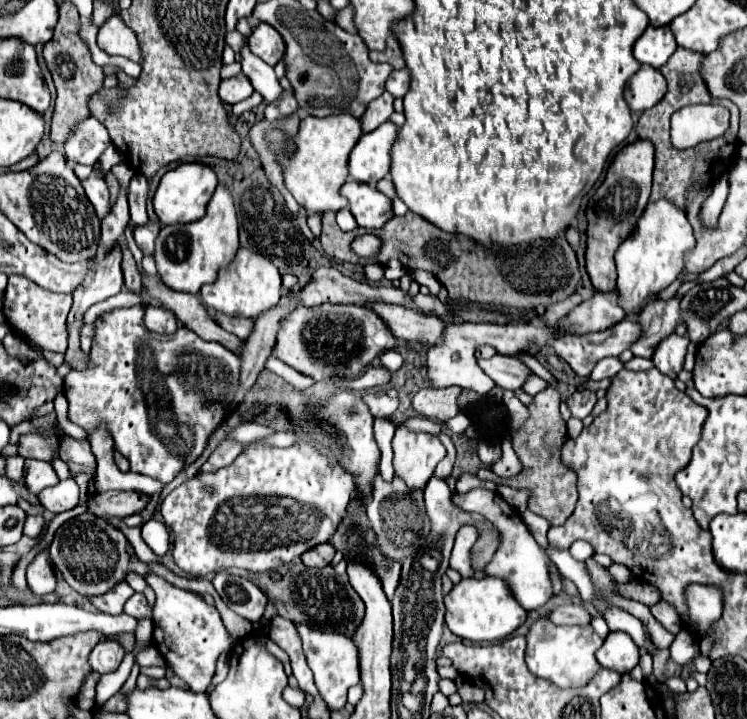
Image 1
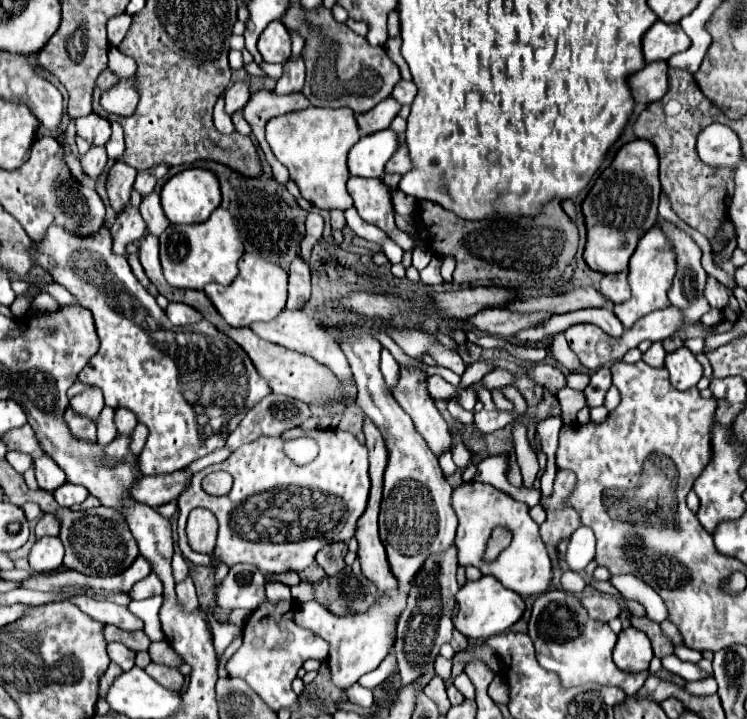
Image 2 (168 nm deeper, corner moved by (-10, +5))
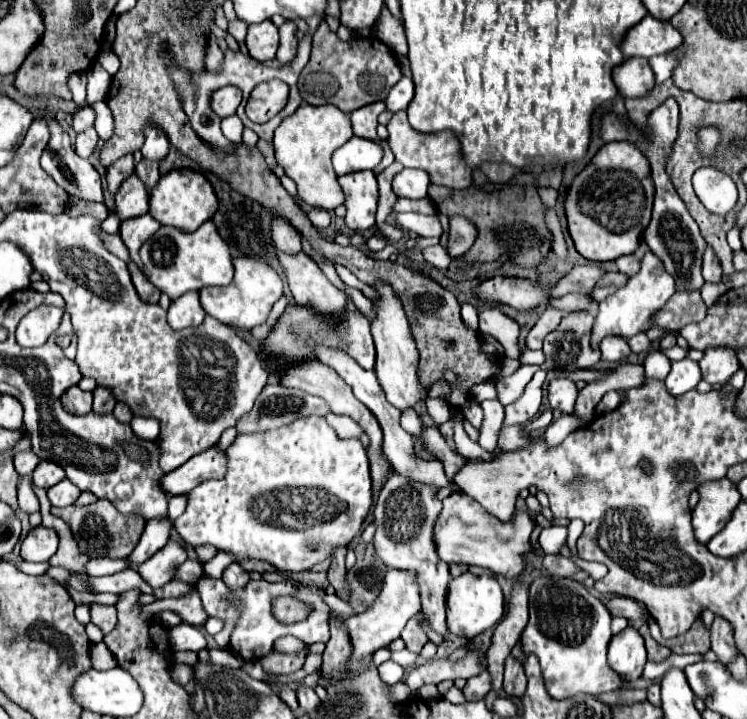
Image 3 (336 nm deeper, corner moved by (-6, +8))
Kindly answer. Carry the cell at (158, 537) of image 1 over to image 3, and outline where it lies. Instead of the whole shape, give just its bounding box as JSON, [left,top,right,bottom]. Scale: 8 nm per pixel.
[172,560,202,584]

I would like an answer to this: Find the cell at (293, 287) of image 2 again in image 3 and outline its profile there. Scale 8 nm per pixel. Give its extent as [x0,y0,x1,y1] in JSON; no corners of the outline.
[272,216,302,254]

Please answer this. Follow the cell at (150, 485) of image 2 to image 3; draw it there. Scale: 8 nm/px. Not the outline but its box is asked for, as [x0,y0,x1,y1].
[160,446,226,496]

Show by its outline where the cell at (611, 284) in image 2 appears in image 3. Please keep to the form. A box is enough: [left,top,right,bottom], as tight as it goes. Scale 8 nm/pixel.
[614,254,640,278]

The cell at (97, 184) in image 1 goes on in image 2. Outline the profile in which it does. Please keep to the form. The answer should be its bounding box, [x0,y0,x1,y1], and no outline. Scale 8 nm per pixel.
[80,147,108,179]

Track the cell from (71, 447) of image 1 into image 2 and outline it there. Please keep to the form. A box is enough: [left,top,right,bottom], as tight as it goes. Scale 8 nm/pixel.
[68,407,96,441]

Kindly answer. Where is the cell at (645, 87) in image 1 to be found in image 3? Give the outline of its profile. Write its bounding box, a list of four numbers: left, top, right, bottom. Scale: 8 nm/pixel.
[612,58,656,98]

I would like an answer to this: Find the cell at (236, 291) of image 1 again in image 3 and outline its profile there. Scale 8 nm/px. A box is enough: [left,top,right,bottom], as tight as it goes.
[200,256,282,330]

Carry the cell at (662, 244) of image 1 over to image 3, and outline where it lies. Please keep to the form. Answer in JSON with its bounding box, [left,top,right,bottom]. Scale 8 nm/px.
[592,250,676,346]

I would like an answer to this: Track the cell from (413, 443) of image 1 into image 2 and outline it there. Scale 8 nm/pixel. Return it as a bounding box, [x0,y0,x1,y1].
[392,367,450,457]

